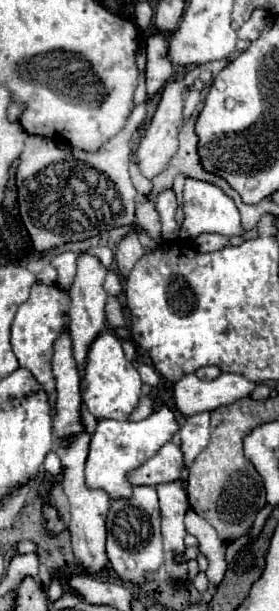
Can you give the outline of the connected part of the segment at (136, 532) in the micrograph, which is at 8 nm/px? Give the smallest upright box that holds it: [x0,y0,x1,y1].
[106,486,164,584]

